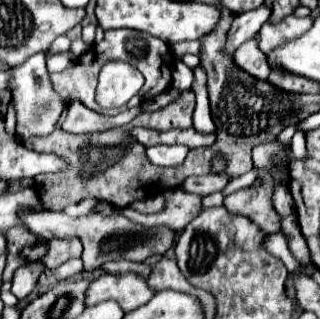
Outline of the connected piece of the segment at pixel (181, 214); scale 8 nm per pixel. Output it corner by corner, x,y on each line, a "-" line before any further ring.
170,189
164,193
166,199
166,209
152,213
152,215
142,215
134,211
134,223
142,227
170,227
172,231
182,231
190,219
194,219
200,213
200,197
190,195
182,189

